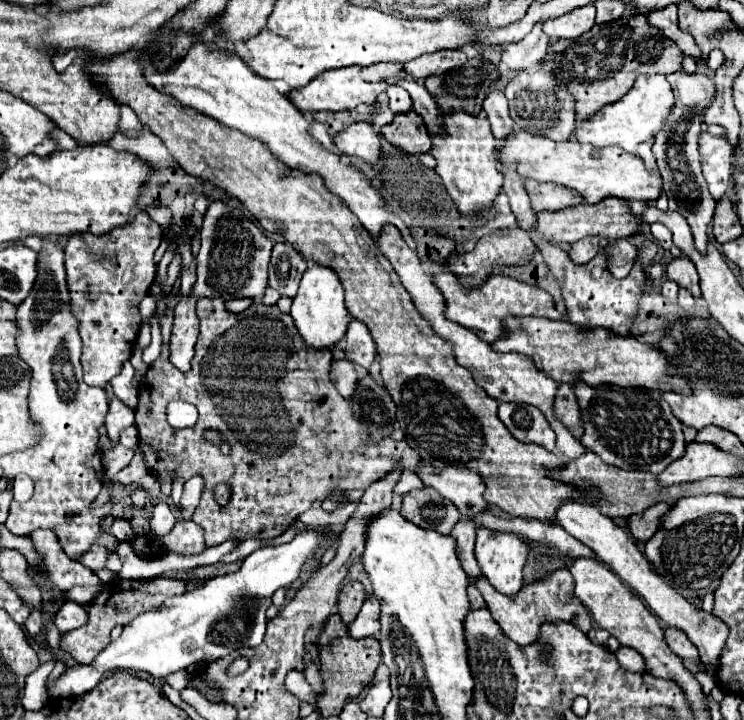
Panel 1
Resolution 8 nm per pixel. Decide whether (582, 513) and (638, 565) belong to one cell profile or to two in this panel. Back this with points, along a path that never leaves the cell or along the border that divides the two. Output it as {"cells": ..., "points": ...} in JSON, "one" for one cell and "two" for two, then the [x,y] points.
{"cells":"one","points":[[608,539]]}

